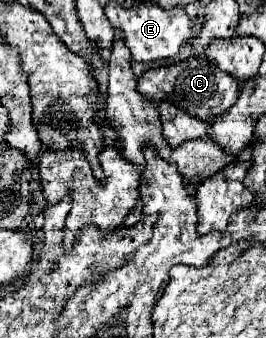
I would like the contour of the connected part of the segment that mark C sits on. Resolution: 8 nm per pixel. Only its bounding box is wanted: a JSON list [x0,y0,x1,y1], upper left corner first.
[137,57,241,123]

